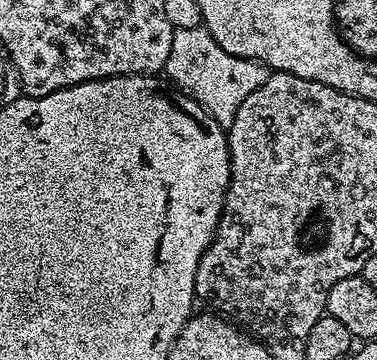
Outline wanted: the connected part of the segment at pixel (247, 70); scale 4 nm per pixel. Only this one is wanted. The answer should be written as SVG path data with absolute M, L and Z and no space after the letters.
M201 26L194 30L173 31L170 58L166 58L163 75L187 96L193 96L210 113L214 122L227 126L234 122L238 106L242 106L248 95L254 94L254 90L268 80L270 69L257 60L226 54L226 50L214 42L207 28Z

